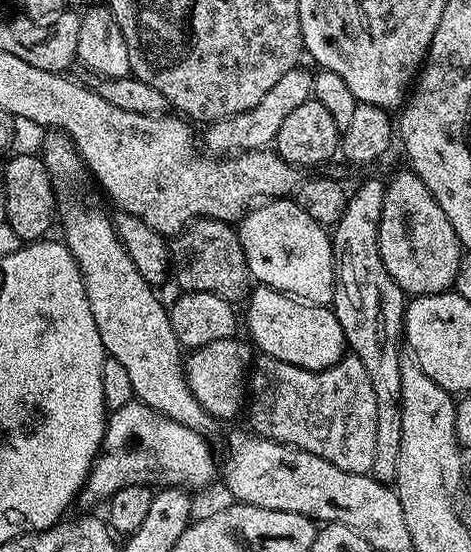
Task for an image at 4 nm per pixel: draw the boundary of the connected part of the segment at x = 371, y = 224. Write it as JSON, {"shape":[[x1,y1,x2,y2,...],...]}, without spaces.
{"shape":[[381,179,367,180,356,192,347,197,345,214,333,225,333,243,335,246,335,299,333,311,337,322,341,322,341,330,350,355,356,356,365,371,369,374,370,385,373,386,377,400,377,436,374,447,373,462,370,475,385,485,390,485,397,474,397,466,401,458,401,362,404,353,399,353,399,344,404,341,403,313,405,311,405,293,399,289,397,282,385,268,379,249,379,223,381,222,381,206,385,206,386,183]]}

